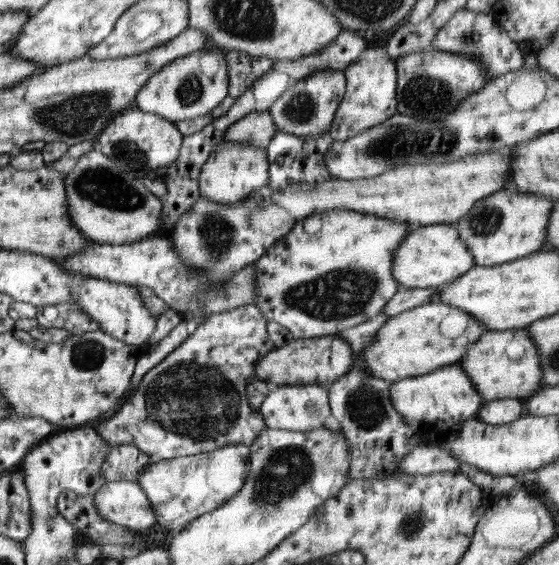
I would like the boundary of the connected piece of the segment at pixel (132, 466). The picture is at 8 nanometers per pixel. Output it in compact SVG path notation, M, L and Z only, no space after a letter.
M132 445L114 446L108 449L102 462L102 477L107 482L138 480L140 472L150 464L151 457Z

